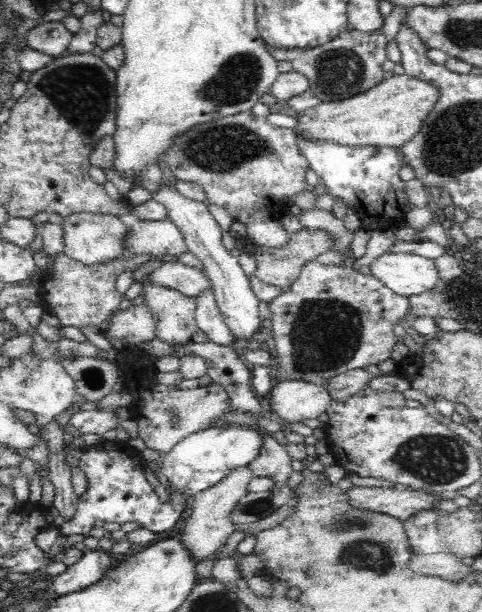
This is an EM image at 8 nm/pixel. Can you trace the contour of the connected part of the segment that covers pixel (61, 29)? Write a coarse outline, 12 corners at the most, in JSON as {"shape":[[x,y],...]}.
{"shape":[[49,21],[25,35],[29,48],[58,58],[67,51],[72,33]]}

